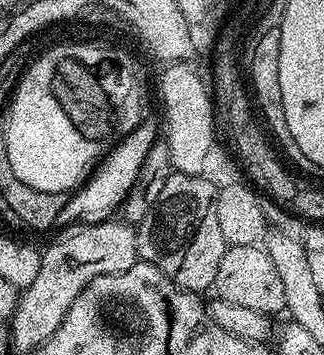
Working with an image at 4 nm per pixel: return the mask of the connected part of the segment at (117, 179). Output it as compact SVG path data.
M144 117L137 124L136 130L127 135L100 161L96 170L69 199L67 206L59 214L56 225L61 228L69 227L73 223L98 224L100 221L110 219L114 212L124 203L126 195L134 185L142 168L143 159L150 150L158 143L161 132L161 122L157 117Z

